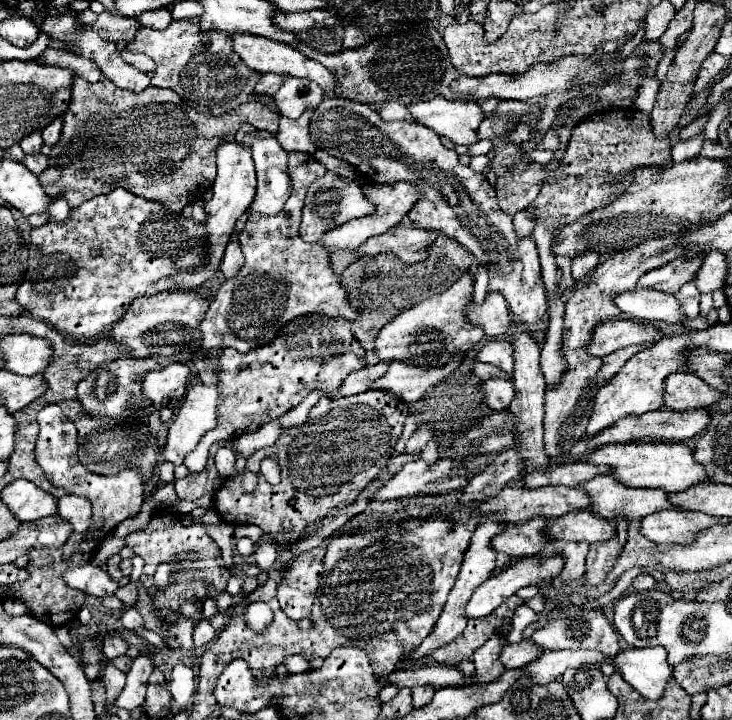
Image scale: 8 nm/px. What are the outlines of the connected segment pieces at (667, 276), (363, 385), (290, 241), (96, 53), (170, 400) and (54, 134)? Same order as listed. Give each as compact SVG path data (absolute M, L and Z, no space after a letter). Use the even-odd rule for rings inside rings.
M697 256L697 260L675 258L669 264L655 268L655 270L647 272L645 276L641 276L641 280L637 282L637 288L653 288L659 292L675 294L677 288L681 288L681 284L691 282L695 278L695 274L699 272L699 268L703 264L703 258L705 256Z
M379 362L379 364L375 364L375 366L365 366L365 368L361 368L361 370L357 370L357 372L353 372L353 374L349 374L347 378L345 378L345 382L343 382L343 386L339 388L339 392L337 394L327 394L329 398L343 398L343 396L353 396L353 394L359 394L359 392L365 392L365 390L369 390L369 384L373 382L373 380L377 380L377 378L381 378L383 374L385 374L385 368L389 366L391 362Z
M293 152L289 154L287 172L293 182L293 192L285 208L277 216L251 216L245 230L239 234L245 266L235 278L225 280L217 290L217 296L211 300L209 312L201 322L203 342L199 350L231 346L239 352L249 352L257 346L269 344L281 326L301 314L319 312L357 320L357 310L351 306L349 296L345 296L341 278L331 268L329 252L325 252L321 244L307 244L299 238L305 192L315 178L327 172L327 168L311 154Z
M73 12L61 14L61 16L49 16L49 18L45 18L45 20L43 20L43 32L47 32L53 40L63 40L63 42L67 42L69 46L77 46L77 48L81 50L79 54L85 56L85 58L89 58L89 60L93 60L93 62L101 68L103 76L109 78L109 80L111 80L115 86L119 86L119 88L127 88L127 90L133 90L133 92L141 92L141 90L145 90L145 88L151 84L151 82L149 82L149 76L147 76L145 72L137 70L135 66L127 64L127 62L121 58L121 54L117 52L115 44L105 42L105 40L97 34L97 30L81 26L81 24L77 22L77 18L73 16Z
M171 364L163 370L149 372L143 380L143 392L155 410L181 406L185 400L185 390L191 380L191 368L185 364Z
M57 118L53 124L49 124L49 126L43 130L43 142L45 142L47 146L53 146L53 144L59 140L59 136L61 136L61 124L59 124L59 118Z

